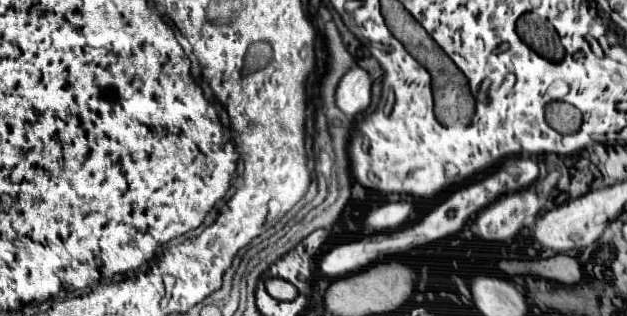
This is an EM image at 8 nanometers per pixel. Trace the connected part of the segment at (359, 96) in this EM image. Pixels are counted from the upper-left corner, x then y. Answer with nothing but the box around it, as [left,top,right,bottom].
[334,67,370,115]

